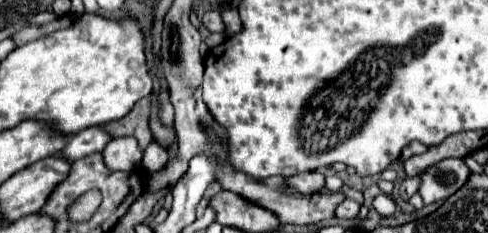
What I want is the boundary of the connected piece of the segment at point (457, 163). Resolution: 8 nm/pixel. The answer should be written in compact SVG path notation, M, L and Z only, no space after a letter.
M443 159L437 165L423 171L419 195L425 205L443 201L457 193L469 181L471 169L463 163L463 159Z

